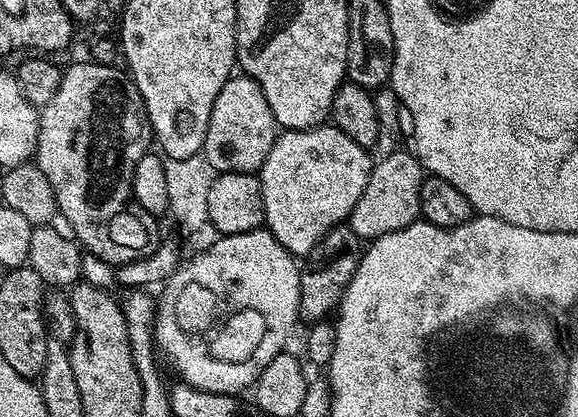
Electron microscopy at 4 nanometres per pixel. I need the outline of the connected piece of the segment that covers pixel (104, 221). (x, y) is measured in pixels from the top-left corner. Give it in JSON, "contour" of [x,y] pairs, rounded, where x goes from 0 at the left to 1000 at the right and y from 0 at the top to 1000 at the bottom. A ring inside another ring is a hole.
{"contour":[[[159,141],[138,146],[106,173],[93,237],[74,252],[67,276],[59,393],[80,429],[87,429],[97,499],[102,518],[118,528],[123,566],[154,609],[170,604],[173,588],[194,588],[187,597],[187,626],[194,640],[265,607],[280,578],[277,549],[270,542],[275,537],[272,523],[246,506],[242,489],[228,475],[228,422],[232,400],[239,400],[239,381],[258,365],[266,331],[249,240],[227,182],[201,156],[170,156]]]}

